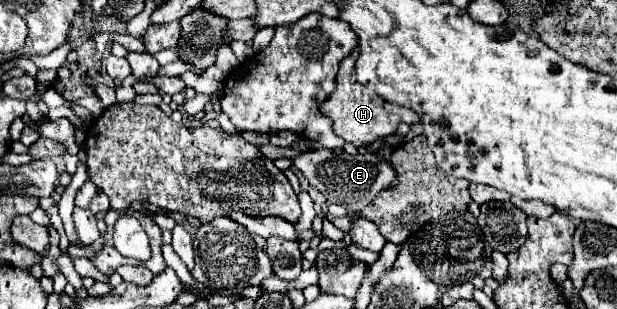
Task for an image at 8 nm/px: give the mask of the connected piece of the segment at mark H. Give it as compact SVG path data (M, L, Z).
M357 49L341 61L341 67L337 73L337 87L329 95L329 99L321 105L321 113L333 121L333 131L339 137L343 137L347 143L353 143L359 149L363 145L371 145L379 137L387 137L389 133L395 133L395 129L401 121L411 125L411 123L417 123L419 117L417 117L417 113L413 113L413 109L387 103L377 93L373 93L373 91L365 89L361 83L357 83L355 73L353 73L355 61L357 61Z

